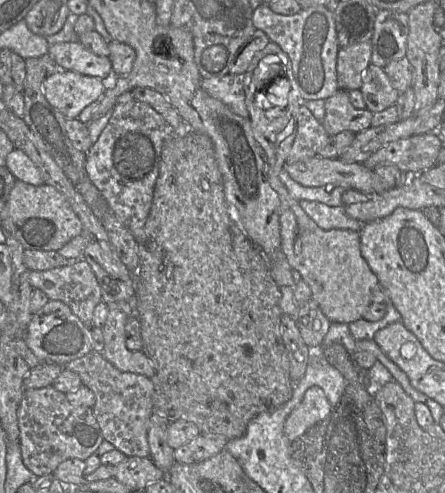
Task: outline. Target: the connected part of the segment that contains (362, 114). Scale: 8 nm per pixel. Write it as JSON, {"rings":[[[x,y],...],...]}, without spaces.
{"rings":[[[339,89],[325,100],[322,126],[329,136],[344,131],[358,134],[371,127],[373,114],[367,109],[356,109],[350,102],[348,91]]]}

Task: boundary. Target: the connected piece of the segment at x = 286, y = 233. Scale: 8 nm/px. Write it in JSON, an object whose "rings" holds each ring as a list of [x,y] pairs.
{"rings":[[[267,167],[268,181],[277,193],[281,250],[290,266],[297,270],[311,289],[311,298],[330,322],[349,324],[363,318],[371,305],[377,276],[362,257],[360,234],[350,229],[321,229],[292,198],[279,179],[279,173]]]}

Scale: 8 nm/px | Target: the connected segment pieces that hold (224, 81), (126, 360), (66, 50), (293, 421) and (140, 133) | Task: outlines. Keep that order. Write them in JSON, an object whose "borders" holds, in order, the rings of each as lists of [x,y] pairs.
{"borders":[[[[228,73],[222,77],[202,78],[201,87],[211,97],[228,106],[235,114],[249,118],[242,74]]],[[[134,300],[106,304],[108,315],[102,328],[103,356],[122,372],[136,373],[151,378],[154,368],[146,354],[142,350],[129,350],[125,344],[125,324],[128,317],[135,315]]],[[[78,41],[52,44],[48,48],[48,54],[59,69],[101,79],[106,78],[112,70],[108,56],[98,56]]],[[[318,386],[310,387],[301,403],[287,417],[284,423],[285,436],[293,442],[327,418],[332,409],[323,389]]],[[[137,100],[116,103],[106,127],[86,152],[85,168],[89,179],[134,236],[143,228],[151,209],[162,146],[168,131],[167,122],[148,103]]]]}

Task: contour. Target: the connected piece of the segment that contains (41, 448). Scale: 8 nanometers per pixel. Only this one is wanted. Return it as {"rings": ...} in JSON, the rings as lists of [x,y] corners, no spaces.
{"rings":[[[52,386],[24,391],[18,409],[18,426],[22,461],[38,477],[53,474],[58,465],[67,459],[76,458],[86,461],[104,441],[93,408],[72,404],[65,393]]]}

